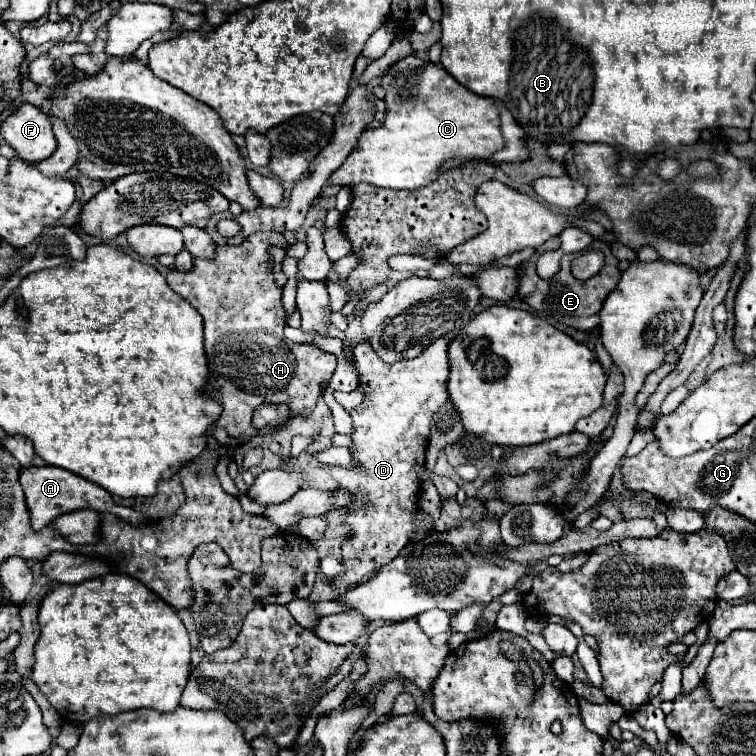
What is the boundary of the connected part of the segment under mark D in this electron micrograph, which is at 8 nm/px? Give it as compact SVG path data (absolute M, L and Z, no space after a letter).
M457 330L445 334L445 338L437 338L417 358L397 364L381 362L367 340L355 346L359 388L365 394L363 402L351 412L353 446L349 450L355 466L327 466L327 472L337 480L339 488L353 494L353 510L343 516L343 526L353 532L341 546L341 566L345 572L333 581L338 589L346 590L358 584L369 572L391 562L411 540L417 524L429 530L433 528L433 518L417 508L423 484L419 474L425 470L431 418L447 402L447 342L455 338L455 334Z

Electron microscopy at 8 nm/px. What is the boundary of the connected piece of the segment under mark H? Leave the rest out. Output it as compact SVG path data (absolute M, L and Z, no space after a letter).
M259 232L239 246L217 246L213 260L193 258L193 266L187 272L173 268L167 274L167 284L205 320L205 356L209 368L205 396L223 406L215 426L225 428L229 436L241 442L249 442L255 436L273 436L279 430L275 426L253 426L253 410L259 404L289 406L289 420L309 416L337 368L335 354L285 338L281 288L267 272L271 258L267 248L271 244L287 248L287 240L279 232Z

